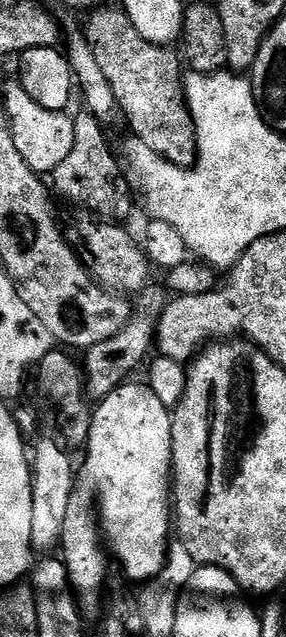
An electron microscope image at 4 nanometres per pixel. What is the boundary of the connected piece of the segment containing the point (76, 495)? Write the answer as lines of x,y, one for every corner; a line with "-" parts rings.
126,381
100,400
93,411
89,441
83,448
85,464
80,464
79,478
76,480
71,505
67,505
67,517
63,521
60,550
65,550
63,562
69,574
70,588
79,596
80,602
89,607
97,603
97,594
102,594
106,586
105,551
97,536
97,519
93,516
93,499
97,499
97,515
101,518
101,531
109,542
115,558
121,562
126,580
144,584
156,578
165,564
165,557
171,542
171,472
173,469
173,438
171,425
173,416
170,408
155,397
144,382

